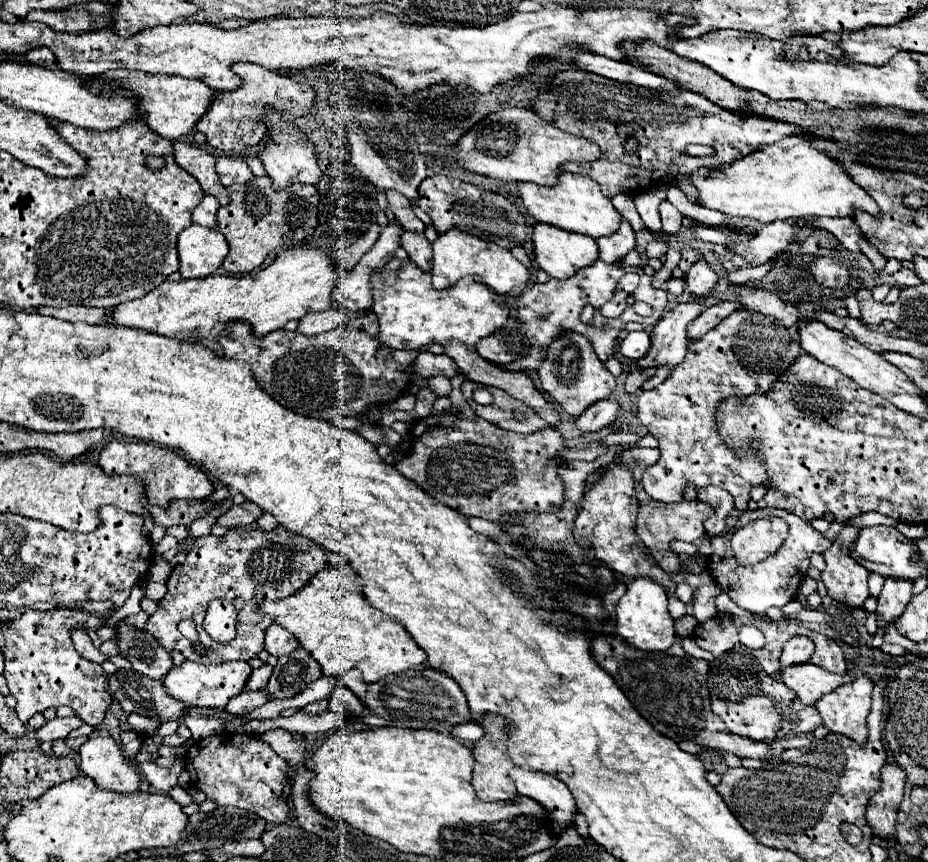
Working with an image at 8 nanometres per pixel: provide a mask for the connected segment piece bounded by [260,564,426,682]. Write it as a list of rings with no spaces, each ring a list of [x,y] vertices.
[[[348,564],[320,570],[304,588],[300,588],[300,592],[282,600],[266,600],[260,610],[298,638],[300,646],[320,662],[324,676],[340,678],[348,670],[358,668],[364,682],[376,682],[390,674],[422,668],[426,662],[424,652],[420,652],[420,646],[408,638],[406,628],[388,620],[380,610],[366,602],[360,578]]]

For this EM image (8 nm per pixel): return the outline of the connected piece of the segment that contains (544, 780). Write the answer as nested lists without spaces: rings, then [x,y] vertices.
[[[514,766],[508,774],[514,780],[518,794],[534,798],[550,812],[554,832],[560,832],[562,828],[566,828],[572,822],[576,804],[574,804],[570,790],[560,780],[556,780],[554,776],[548,776],[548,774],[530,772],[520,766]]]

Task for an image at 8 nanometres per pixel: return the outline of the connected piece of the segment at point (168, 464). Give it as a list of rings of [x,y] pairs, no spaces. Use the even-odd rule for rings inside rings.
[[[108,442],[100,452],[100,468],[110,476],[140,476],[144,480],[144,492],[148,492],[148,500],[152,504],[160,504],[160,508],[168,508],[172,500],[204,500],[214,492],[208,476],[182,456],[172,450],[142,444],[142,442]]]

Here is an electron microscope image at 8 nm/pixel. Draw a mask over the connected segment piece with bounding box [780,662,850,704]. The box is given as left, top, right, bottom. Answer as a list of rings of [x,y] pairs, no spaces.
[[[792,664],[792,668],[780,670],[780,680],[796,692],[800,702],[816,704],[816,700],[844,682],[850,682],[848,676],[830,674],[820,666],[814,664]]]

